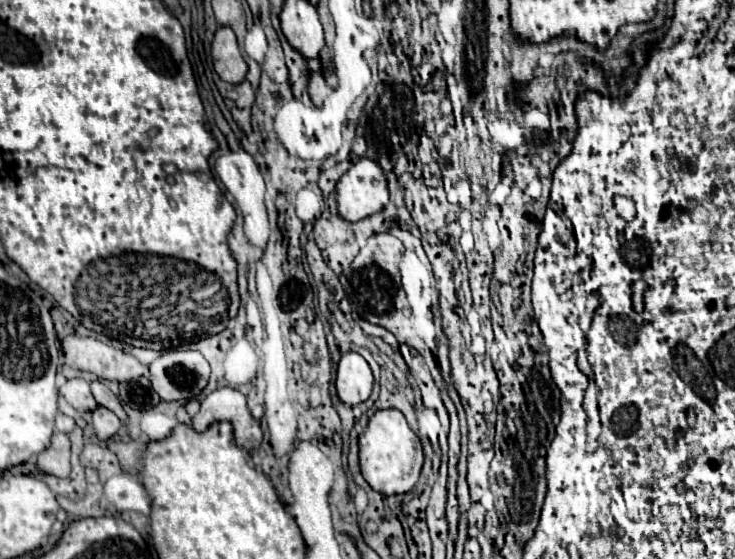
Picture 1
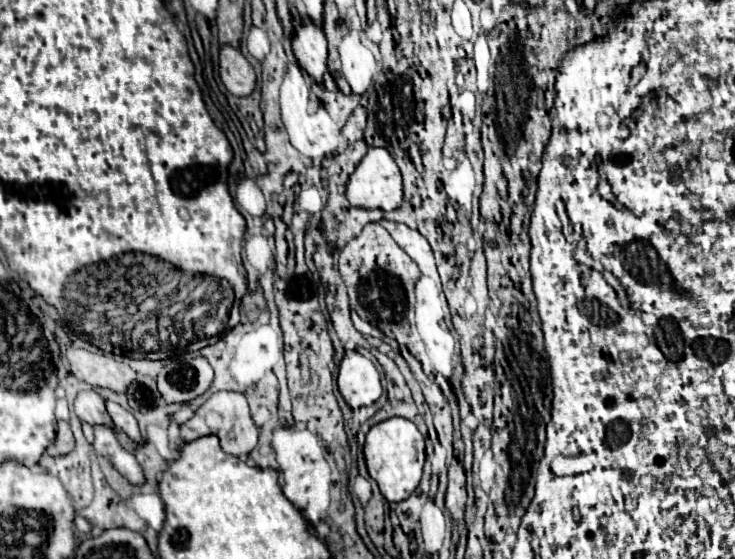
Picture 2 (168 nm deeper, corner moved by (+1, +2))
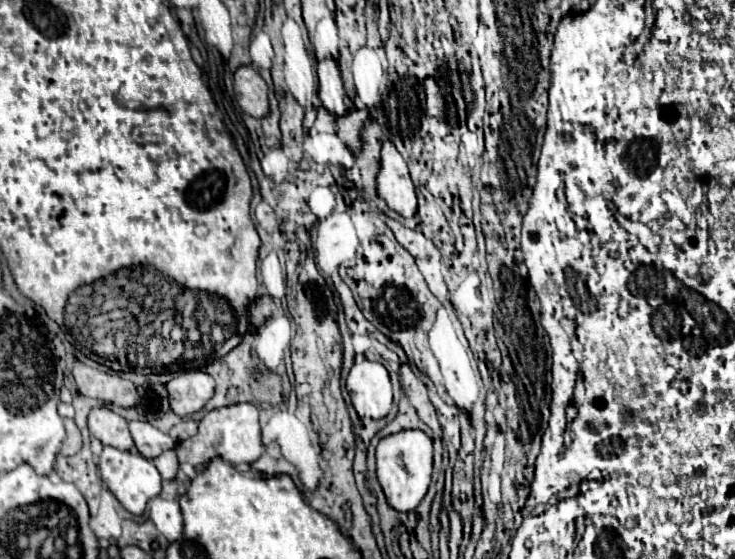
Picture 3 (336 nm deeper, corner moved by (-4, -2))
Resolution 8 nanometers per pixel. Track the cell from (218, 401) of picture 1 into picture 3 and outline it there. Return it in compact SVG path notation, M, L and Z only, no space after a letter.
M237 403L237 405L229 405L229 407L209 411L201 419L197 435L181 441L175 451L177 451L177 457L179 457L181 463L189 463L195 469L207 467L213 457L221 457L231 465L239 465L239 463L251 465L263 453L257 407L251 405L251 403Z

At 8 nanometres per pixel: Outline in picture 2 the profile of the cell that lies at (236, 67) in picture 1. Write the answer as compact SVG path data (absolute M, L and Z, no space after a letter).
M232 45L220 47L220 79L226 89L238 97L250 95L256 85L254 67L240 53L240 49Z

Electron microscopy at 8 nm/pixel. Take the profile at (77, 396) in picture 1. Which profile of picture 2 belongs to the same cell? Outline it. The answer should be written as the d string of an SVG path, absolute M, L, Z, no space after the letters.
M80 391L74 401L74 411L80 417L80 421L86 421L90 425L110 425L114 427L110 415L106 413L104 399L96 391Z

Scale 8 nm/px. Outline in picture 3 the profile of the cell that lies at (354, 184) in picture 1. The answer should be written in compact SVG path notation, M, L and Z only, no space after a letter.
M385 141L381 149L381 171L377 175L377 193L399 215L413 217L417 213L415 185L409 177L405 159L391 141Z

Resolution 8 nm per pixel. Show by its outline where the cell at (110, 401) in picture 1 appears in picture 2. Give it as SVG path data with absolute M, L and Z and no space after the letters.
M106 401L106 409L108 409L108 415L112 417L112 421L118 429L122 429L132 441L142 441L140 431L138 431L138 423L130 411L126 411L124 407L120 407L114 401Z

